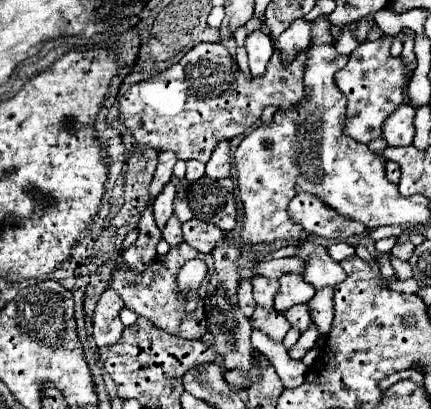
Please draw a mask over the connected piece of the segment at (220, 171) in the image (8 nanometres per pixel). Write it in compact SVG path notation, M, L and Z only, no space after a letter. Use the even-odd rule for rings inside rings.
M221 140L217 144L217 148L213 150L213 156L211 160L207 162L207 176L209 178L225 178L229 176L229 170L231 170L231 142L229 140Z

